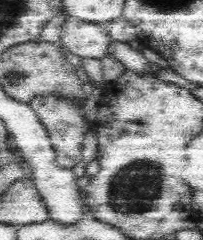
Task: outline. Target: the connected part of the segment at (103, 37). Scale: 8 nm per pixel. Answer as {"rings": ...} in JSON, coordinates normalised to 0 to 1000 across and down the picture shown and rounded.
{"rings":[[[320,71],[291,167],[325,217],[429,250],[527,233],[547,171],[502,104],[379,88],[350,71]]]}

